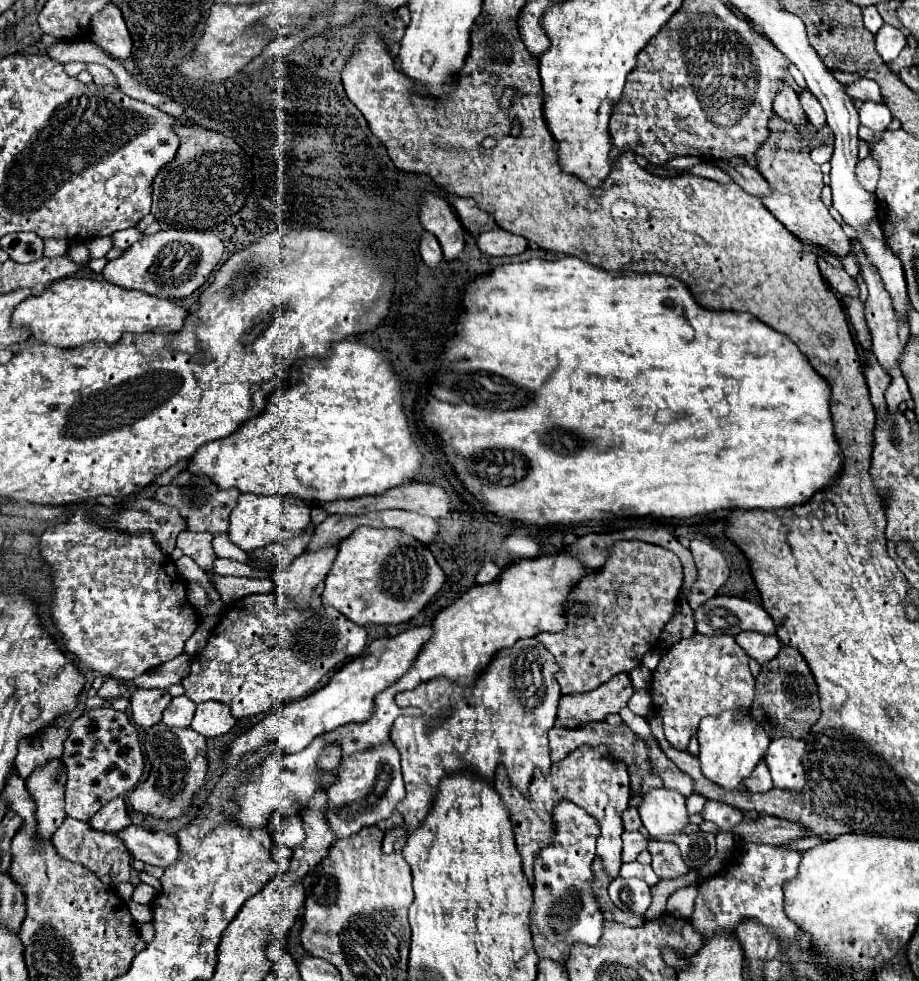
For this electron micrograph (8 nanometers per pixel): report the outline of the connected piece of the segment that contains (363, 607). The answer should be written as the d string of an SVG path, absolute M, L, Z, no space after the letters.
M357 527L341 541L339 555L325 577L323 605L331 605L357 625L397 625L413 619L445 581L433 553L409 533L393 527Z

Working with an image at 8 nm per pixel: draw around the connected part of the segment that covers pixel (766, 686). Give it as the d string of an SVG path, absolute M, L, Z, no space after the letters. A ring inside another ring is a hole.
M783 645L775 659L761 665L761 673L755 679L755 699L751 703L751 713L767 729L771 739L803 739L809 733L809 729L817 723L821 713L817 683L811 675L809 665L797 649Z

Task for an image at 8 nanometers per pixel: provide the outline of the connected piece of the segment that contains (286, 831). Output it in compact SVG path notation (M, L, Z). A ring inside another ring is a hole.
M275 813L271 823L273 823L275 843L281 843L281 845L287 845L289 849L295 849L299 843L305 841L305 829L303 829L303 821L299 819L299 815L291 817L291 815Z

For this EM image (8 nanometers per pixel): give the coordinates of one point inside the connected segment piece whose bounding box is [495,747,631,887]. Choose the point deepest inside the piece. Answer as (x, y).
(591, 778)

